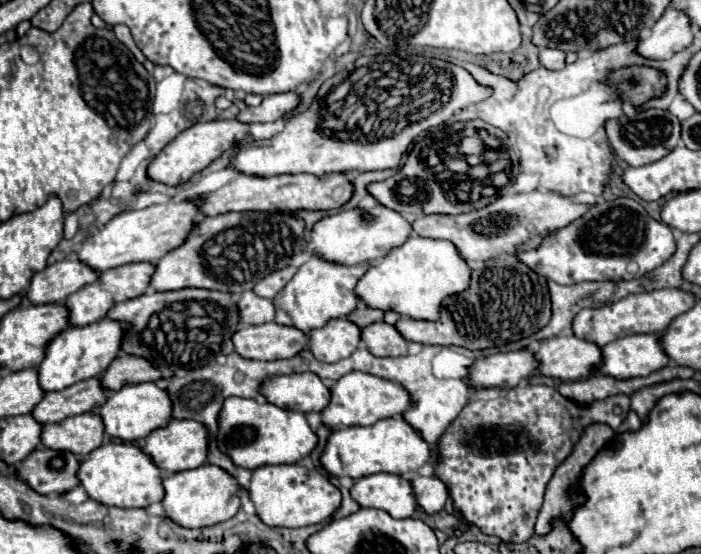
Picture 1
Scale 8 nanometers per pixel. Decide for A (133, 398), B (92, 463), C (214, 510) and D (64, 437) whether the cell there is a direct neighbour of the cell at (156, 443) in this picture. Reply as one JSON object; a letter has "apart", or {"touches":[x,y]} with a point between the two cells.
{"A":{"touches":[156,429]},"B":{"touches":[151,459]},"C":{"touches":[186,470]},"D":"apart"}

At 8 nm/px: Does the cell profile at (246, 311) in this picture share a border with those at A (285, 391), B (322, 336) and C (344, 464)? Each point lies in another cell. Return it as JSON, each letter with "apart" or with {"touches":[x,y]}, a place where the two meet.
{"A":"apart","B":"apart","C":"apart"}

